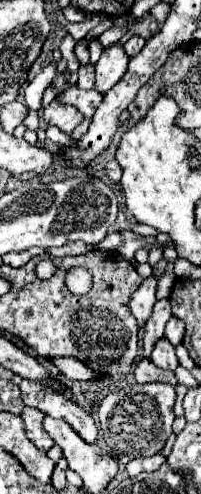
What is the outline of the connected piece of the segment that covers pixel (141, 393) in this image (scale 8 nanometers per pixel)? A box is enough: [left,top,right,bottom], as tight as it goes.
[97,383,175,465]

